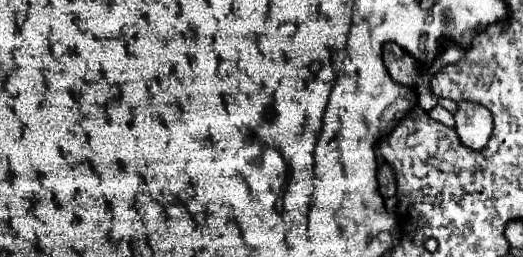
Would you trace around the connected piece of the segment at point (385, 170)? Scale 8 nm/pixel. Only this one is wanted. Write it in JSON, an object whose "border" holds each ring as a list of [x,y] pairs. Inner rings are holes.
{"border":[[[382,164],[378,168],[378,186],[380,186],[380,194],[384,198],[390,198],[394,196],[396,192],[396,180],[394,180],[394,174],[392,174],[392,168],[388,164]]]}

